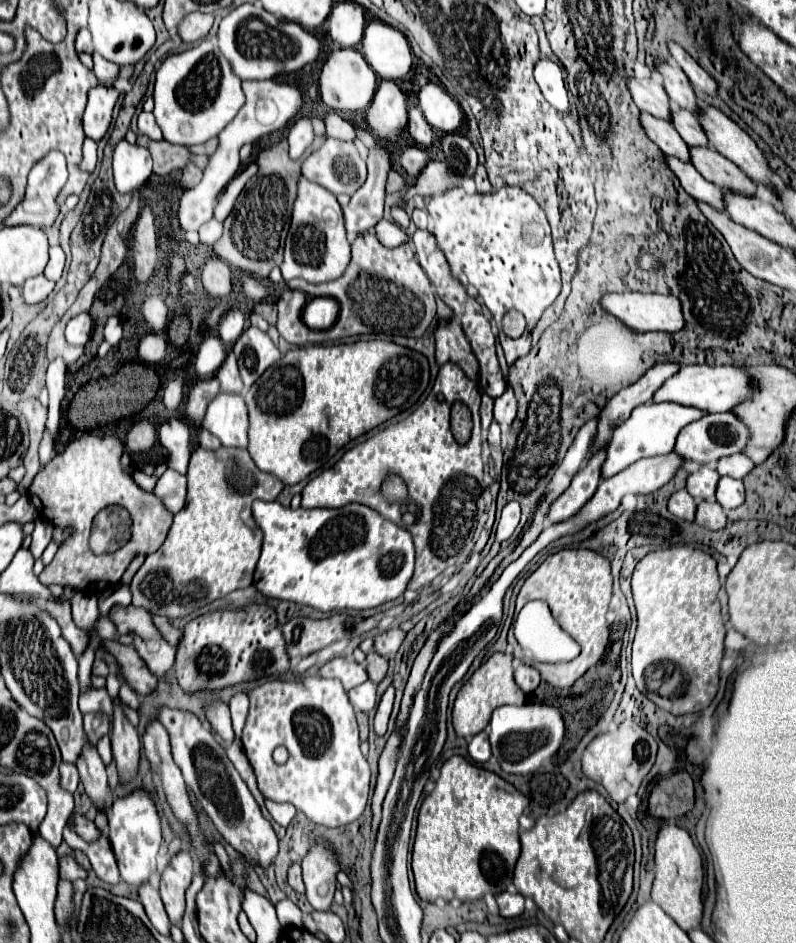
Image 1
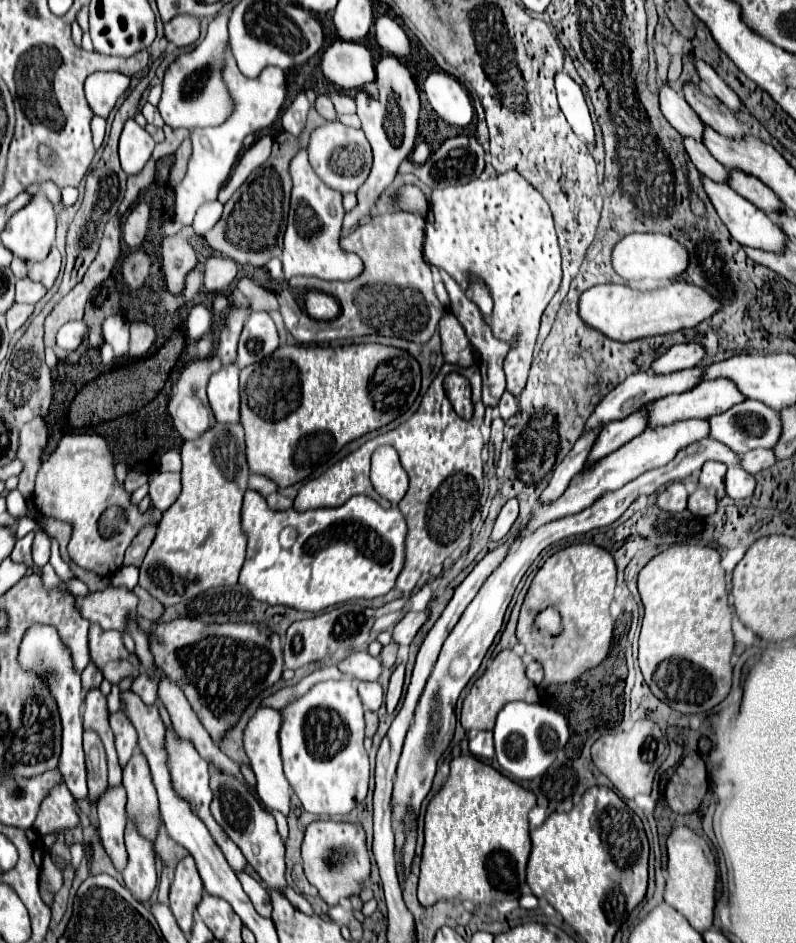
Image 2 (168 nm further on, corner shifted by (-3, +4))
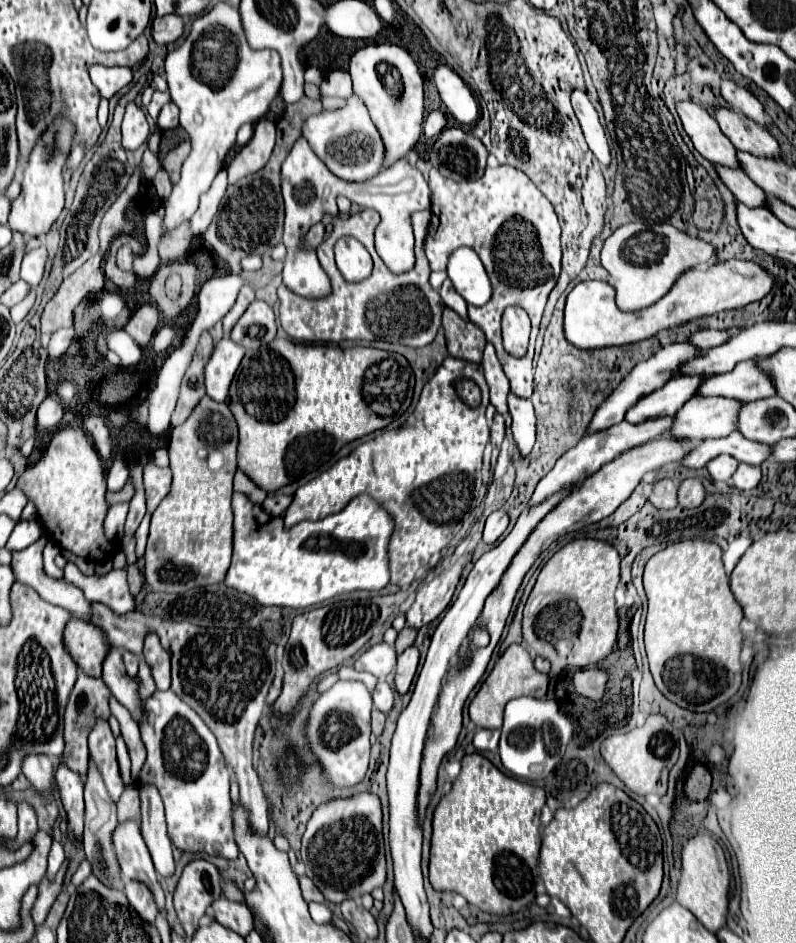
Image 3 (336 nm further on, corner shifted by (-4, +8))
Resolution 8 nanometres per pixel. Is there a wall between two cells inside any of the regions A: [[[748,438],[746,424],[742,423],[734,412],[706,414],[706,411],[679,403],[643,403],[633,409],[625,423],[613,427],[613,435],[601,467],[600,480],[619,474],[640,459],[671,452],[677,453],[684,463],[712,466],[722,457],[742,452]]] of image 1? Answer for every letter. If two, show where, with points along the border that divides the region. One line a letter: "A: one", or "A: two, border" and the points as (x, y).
A: two, border (705, 413), (697, 420), (689, 422), (678, 433), (673, 446), (674, 451)

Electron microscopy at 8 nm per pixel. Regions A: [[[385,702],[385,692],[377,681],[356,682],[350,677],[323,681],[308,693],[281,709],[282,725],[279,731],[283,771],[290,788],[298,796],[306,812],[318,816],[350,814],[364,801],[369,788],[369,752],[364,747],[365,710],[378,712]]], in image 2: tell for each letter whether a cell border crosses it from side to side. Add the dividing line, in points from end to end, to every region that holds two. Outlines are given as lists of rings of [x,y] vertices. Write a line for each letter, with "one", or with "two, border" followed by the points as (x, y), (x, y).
A: two, border (356, 682), (356, 690), (365, 709)

